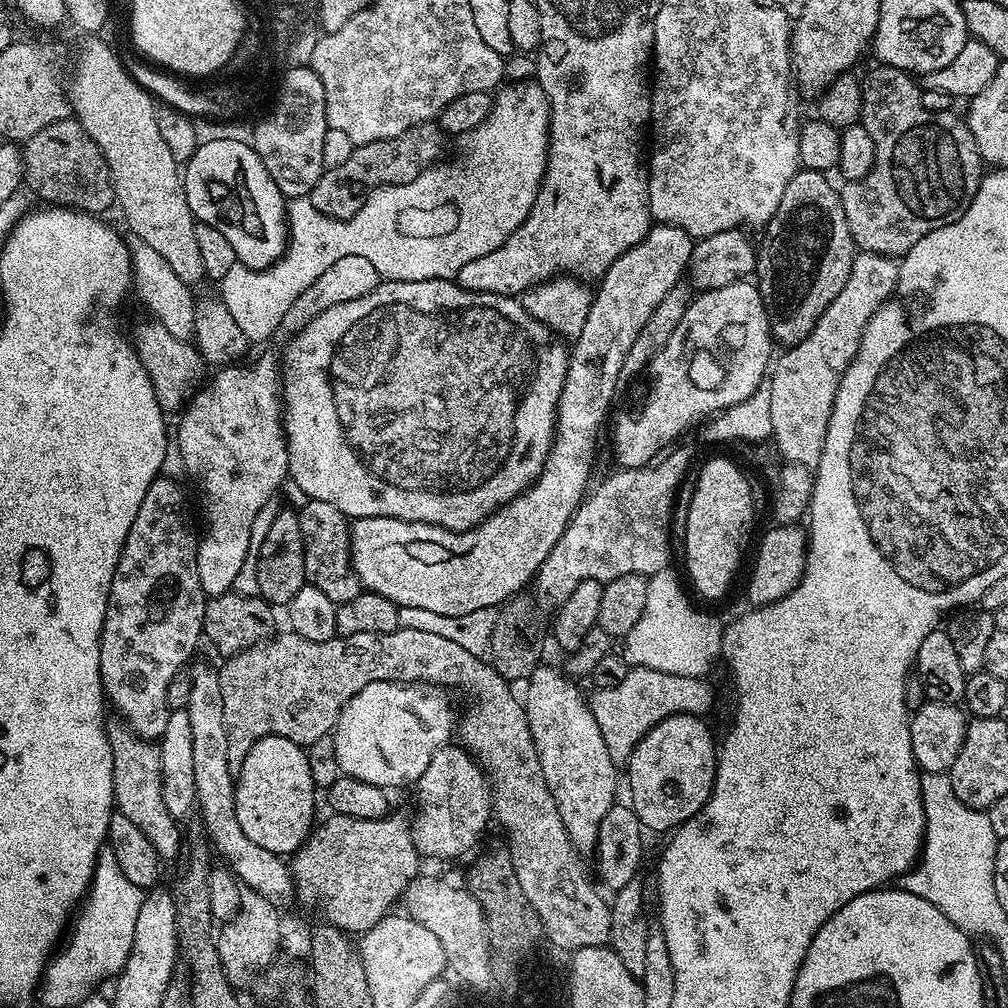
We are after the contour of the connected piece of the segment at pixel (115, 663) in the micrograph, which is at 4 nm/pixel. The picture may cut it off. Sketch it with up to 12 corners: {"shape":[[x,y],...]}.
{"shape":[[156,477],[100,635],[109,705],[166,730],[170,678],[204,636],[198,524]]}

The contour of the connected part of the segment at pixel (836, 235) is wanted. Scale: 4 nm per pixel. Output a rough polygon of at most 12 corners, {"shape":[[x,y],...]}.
{"shape":[[796,172],[754,280],[772,339],[797,344],[858,255],[837,185]]}

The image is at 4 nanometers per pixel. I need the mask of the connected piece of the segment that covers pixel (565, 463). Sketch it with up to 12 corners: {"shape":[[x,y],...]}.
{"shape":[[694,237],[599,277],[539,480],[464,532],[351,521],[367,591],[457,616],[533,583],[589,491],[622,362]]}

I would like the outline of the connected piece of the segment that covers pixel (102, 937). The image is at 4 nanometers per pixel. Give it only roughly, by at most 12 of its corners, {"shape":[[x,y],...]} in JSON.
{"shape":[[101,847],[41,991],[80,1002],[119,975],[145,889]]}

